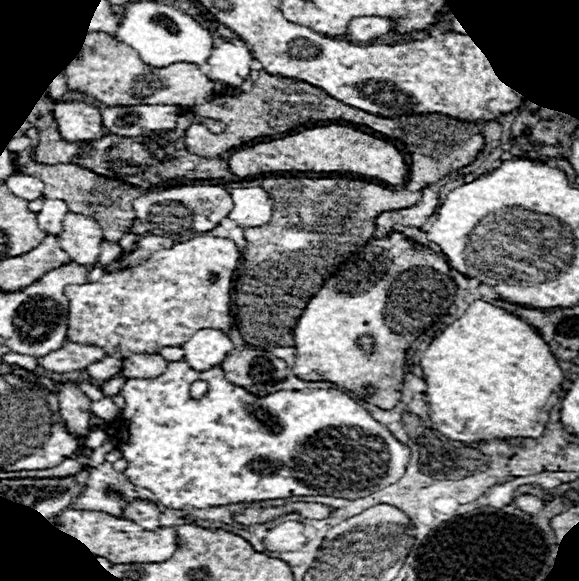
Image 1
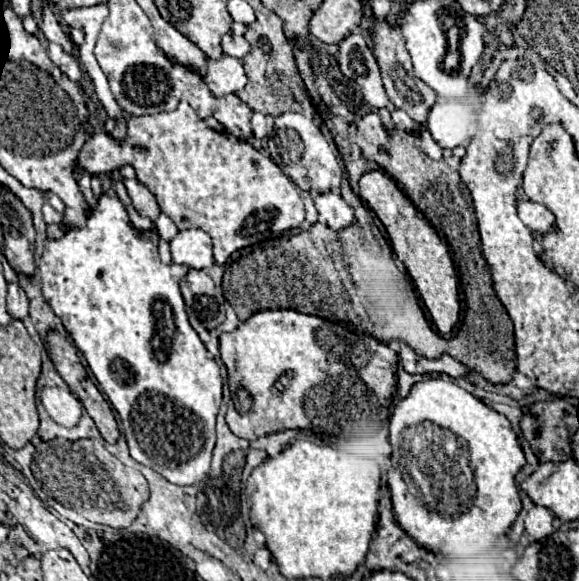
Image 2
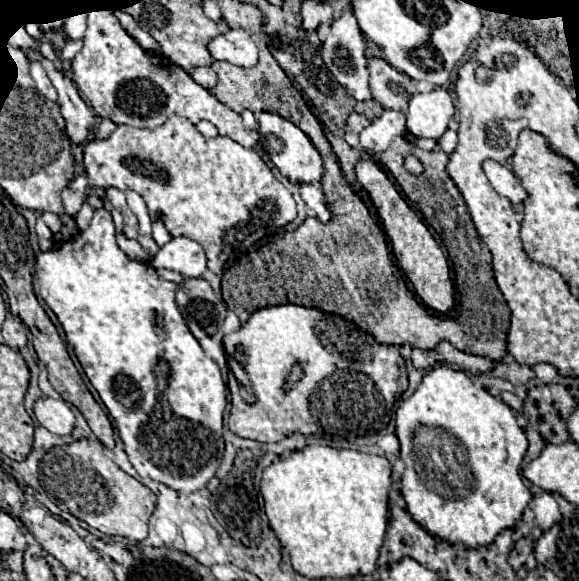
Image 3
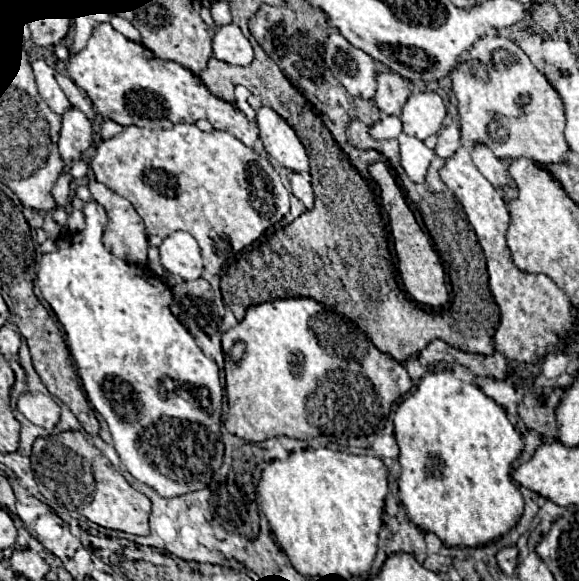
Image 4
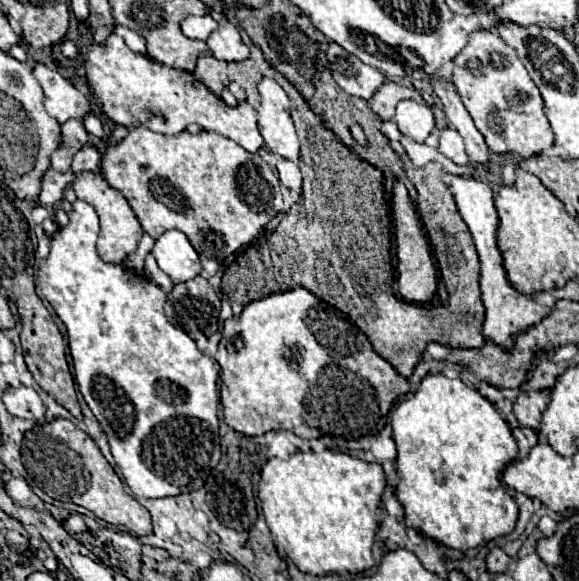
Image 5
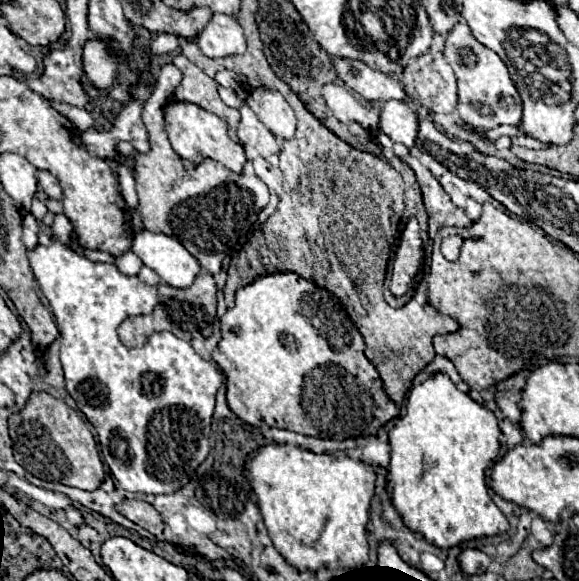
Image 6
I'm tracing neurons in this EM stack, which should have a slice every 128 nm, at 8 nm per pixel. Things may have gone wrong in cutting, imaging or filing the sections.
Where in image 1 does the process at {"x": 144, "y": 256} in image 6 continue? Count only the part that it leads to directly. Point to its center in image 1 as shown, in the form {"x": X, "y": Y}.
{"x": 204, "y": 349}

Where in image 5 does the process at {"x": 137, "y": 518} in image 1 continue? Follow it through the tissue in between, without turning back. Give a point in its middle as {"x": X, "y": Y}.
{"x": 1, "y": 350}

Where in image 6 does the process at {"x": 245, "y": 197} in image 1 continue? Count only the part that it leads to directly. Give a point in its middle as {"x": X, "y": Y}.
{"x": 251, "y": 133}

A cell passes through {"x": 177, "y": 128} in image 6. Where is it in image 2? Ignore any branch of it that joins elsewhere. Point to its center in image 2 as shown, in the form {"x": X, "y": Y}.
{"x": 145, "y": 83}

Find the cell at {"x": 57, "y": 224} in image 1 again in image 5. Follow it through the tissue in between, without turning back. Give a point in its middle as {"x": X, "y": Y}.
{"x": 226, "y": 44}

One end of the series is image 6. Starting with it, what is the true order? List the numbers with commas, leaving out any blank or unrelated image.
6, 5, 4, 3, 2, 1

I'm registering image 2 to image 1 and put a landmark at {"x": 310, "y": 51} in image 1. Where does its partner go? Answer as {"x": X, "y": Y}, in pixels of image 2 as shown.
{"x": 507, "y": 188}

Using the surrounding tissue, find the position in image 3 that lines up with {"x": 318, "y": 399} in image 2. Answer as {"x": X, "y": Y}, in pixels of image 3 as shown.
{"x": 326, "y": 397}

